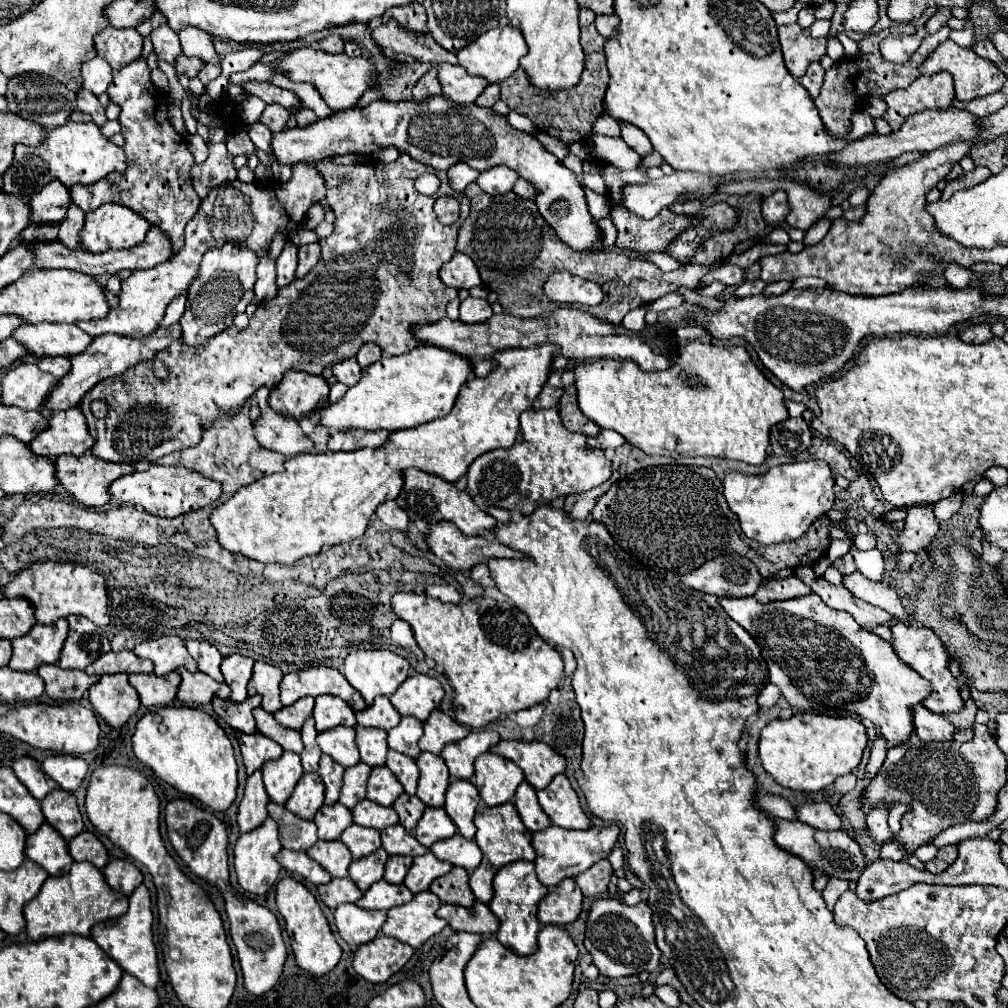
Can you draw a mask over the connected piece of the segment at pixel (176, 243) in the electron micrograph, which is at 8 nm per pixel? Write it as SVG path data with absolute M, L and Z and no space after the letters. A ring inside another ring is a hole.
M137 58L133 64L127 64L125 68L121 70L113 70L113 82L109 84L109 98L113 102L117 102L121 106L121 124L123 124L123 130L121 134L125 136L125 154L127 154L127 170L125 172L113 172L93 184L77 184L71 188L71 198L73 198L73 204L79 206L85 214L97 210L99 206L107 204L107 202L113 202L113 204L121 204L121 206L127 206L131 210L135 210L137 214L141 214L143 218L147 218L151 224L163 228L165 232L169 232L171 240L173 240L173 252L177 252L183 244L183 230L187 226L187 222L193 218L193 212L197 212L197 204L201 204L197 192L193 190L193 184L189 180L189 168L195 164L193 162L193 156L187 148L187 140L175 132L175 128L171 126L169 122L169 116L167 116L167 106L165 110L157 110L159 108L159 102L155 98L155 94L151 94L155 88L151 84L151 68L147 66L145 58Z

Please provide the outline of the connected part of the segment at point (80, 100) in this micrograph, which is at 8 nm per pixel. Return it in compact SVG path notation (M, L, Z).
M81 88L77 92L77 110L91 114L91 118L97 126L103 126L107 122L107 116L105 116L105 110L103 110L101 102L97 100L97 96L93 92L89 92L85 88Z

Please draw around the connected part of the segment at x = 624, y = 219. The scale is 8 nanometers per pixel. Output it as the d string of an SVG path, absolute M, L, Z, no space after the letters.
M617 206L611 210L611 220L617 228L617 246L627 248L627 250L639 250L639 252L665 252L667 244L681 234L687 226L697 224L695 218L691 216L679 216L673 214L671 210L663 208L653 220L641 220L639 216L633 216L631 212L621 212Z

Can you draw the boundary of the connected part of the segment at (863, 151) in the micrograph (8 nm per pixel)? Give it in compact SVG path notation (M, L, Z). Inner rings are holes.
M955 106L939 108L939 110L925 110L925 112L909 116L909 120L905 120L905 124L895 134L889 134L889 136L875 134L875 136L865 136L861 140L853 140L843 152L839 152L837 156L829 156L829 160L837 162L837 164L843 162L843 164L849 164L849 166L887 162L887 160L901 156L903 152L911 152L911 150L931 152L931 150L937 150L941 146L949 146L949 144L955 144L955 142L975 140L975 138L981 136L981 132L983 132L981 118L967 112L967 110L961 110L961 108L955 108Z

